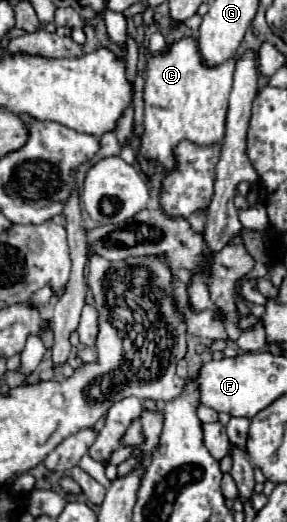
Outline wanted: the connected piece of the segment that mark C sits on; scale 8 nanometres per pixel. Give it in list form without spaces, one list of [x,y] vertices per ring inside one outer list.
[[[196,37],[174,41],[164,55],[152,57],[146,51],[146,85],[144,85],[144,133],[140,137],[142,155],[158,161],[164,171],[174,167],[172,149],[178,141],[190,139],[198,145],[212,145],[224,139],[228,97],[236,69],[236,57],[220,65],[206,65],[198,51]]]

